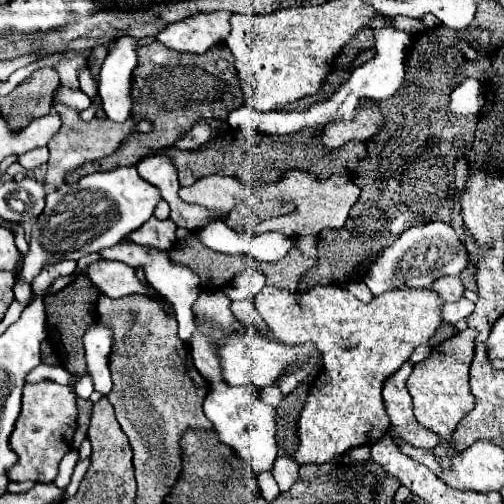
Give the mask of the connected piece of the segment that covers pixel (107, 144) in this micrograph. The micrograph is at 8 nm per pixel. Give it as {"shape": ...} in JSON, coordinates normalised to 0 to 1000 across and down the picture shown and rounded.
{"shape":[[[111,204],[107,216],[115,220],[119,236],[123,236],[123,252],[119,260],[95,280],[95,300],[99,300],[99,312],[95,312],[95,339],[91,339],[91,363],[107,367],[107,371],[119,371],[123,367],[123,355],[135,339],[175,323],[175,319],[194,319],[202,315],[206,308],[218,308],[226,304],[230,296],[238,296],[242,280],[254,276],[262,264],[294,264],[302,260],[302,244],[290,240],[290,236],[270,236],[270,232],[258,232],[250,236],[246,244],[226,244],[218,240],[214,232],[210,236],[198,236],[198,232],[187,232],[183,240],[163,240],[159,236],[159,220],[135,212],[135,208],[123,208],[123,204]]]}

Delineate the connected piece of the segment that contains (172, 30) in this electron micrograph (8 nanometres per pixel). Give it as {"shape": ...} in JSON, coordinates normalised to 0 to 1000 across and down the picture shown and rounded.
{"shape":[[[393,26],[357,46],[333,50],[310,77],[349,101],[405,105],[440,85],[456,65],[456,26]]]}

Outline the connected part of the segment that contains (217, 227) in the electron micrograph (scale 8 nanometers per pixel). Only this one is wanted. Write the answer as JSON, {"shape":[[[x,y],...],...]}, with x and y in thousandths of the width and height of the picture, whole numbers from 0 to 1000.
{"shape":[[[417,442],[393,458],[397,478],[437,502],[472,506],[500,506],[512,518],[552,518],[560,514],[579,490],[583,474],[556,466],[556,462],[468,462],[452,454],[448,442]]]}

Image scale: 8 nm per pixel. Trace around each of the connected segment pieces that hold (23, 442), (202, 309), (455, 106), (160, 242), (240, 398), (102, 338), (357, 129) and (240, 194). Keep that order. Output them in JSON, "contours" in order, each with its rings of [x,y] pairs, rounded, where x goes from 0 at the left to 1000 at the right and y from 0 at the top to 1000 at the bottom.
{"contours":[[[[107,756],[52,760],[44,784],[44,815],[28,843],[24,867],[16,871],[36,915],[16,931],[20,954],[67,954],[67,958],[103,958],[115,942],[115,919],[139,895],[143,863],[151,855],[151,788],[139,768],[115,764]]],[[[425,573],[425,577],[405,577],[381,617],[393,625],[401,625],[401,633],[413,633],[413,637],[425,637],[433,641],[437,649],[452,653],[452,657],[476,657],[484,653],[484,645],[476,637],[464,633],[460,617],[456,617],[456,593],[437,577],[437,573]]],[[[925,157],[913,173],[897,181],[889,224],[897,232],[929,232],[929,228],[948,228],[956,212],[960,212],[960,192],[952,185],[952,165],[944,157]]],[[[302,429],[282,450],[256,466],[256,474],[280,486],[313,494],[339,494],[349,486],[351,446],[339,437],[315,437]]],[[[444,756],[421,760],[413,788],[405,792],[405,823],[421,835],[425,851],[433,851],[433,867],[440,879],[468,891],[468,899],[496,919],[500,935],[512,942],[520,935],[540,931],[552,887],[548,887],[548,812],[520,800],[500,768],[456,768]]],[[[194,629],[183,649],[175,649],[175,661],[167,661],[167,692],[171,692],[171,716],[175,716],[175,740],[183,744],[187,772],[202,784],[214,784],[222,776],[222,752],[214,732],[214,700],[222,688],[222,649],[202,641]]],[[[710,212],[710,228],[702,240],[667,240],[647,248],[647,256],[639,256],[631,268],[631,280],[647,296],[663,300],[694,280],[726,280],[746,264],[746,256],[754,256],[754,244],[758,244],[754,216]]],[[[417,347],[417,351],[393,355],[377,371],[361,371],[357,391],[373,403],[393,403],[413,415],[460,419],[472,407],[472,399],[496,391],[496,383],[464,351]]]]}

